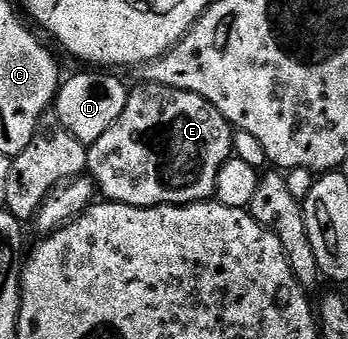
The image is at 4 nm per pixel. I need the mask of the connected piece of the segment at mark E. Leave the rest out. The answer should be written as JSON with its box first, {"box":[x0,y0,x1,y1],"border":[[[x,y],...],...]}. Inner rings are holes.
{"box":[87,82,234,206],"border":[[[144,82],[139,85],[136,87],[133,85],[129,89],[126,108],[122,108],[122,116],[118,116],[118,120],[114,120],[114,124],[110,124],[109,130],[99,140],[94,140],[92,146],[88,147],[87,173],[95,182],[97,191],[107,201],[126,204],[127,206],[189,206],[191,202],[209,201],[216,193],[216,181],[218,180],[218,172],[222,170],[222,164],[226,164],[226,160],[233,157],[234,154],[233,126],[226,120],[226,116],[222,116],[222,112],[218,112],[218,108],[214,108],[214,104],[210,104],[210,100],[206,100],[194,92],[170,88],[169,86],[159,86],[153,82]]]}

